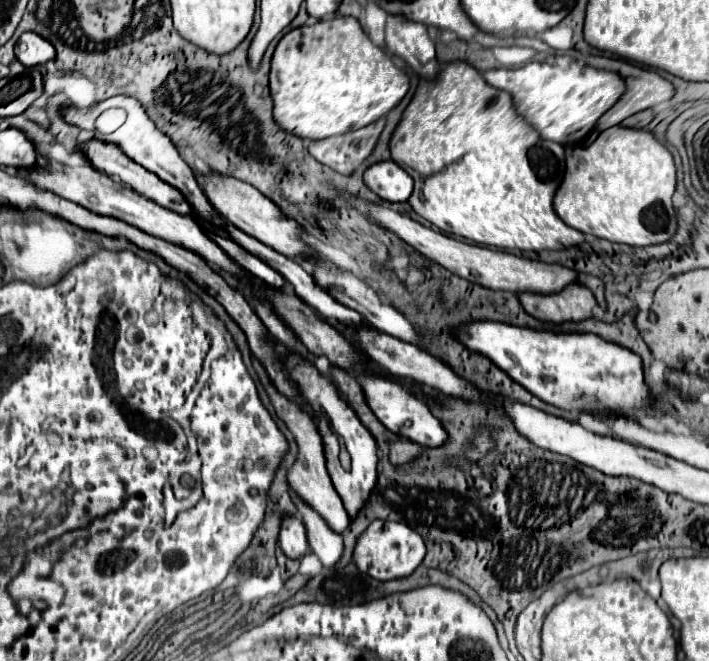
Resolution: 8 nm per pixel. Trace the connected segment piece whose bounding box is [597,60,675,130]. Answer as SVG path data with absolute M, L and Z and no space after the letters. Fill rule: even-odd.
M617 60L615 70L627 82L627 92L621 96L621 100L609 112L605 112L599 118L597 130L605 130L615 124L621 124L631 114L653 108L675 96L673 84L653 70L643 70L625 60Z

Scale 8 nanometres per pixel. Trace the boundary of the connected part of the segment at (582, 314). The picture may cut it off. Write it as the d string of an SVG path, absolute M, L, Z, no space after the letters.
M573 282L555 294L535 294L519 292L519 302L527 314L545 322L565 322L565 320L585 320L593 316L595 296L589 288Z

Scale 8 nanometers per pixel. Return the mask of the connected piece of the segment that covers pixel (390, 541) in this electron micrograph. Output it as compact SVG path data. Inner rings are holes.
M373 520L369 528L357 540L353 560L361 572L369 574L375 580L397 580L397 578L405 578L413 574L417 566L423 562L425 552L427 550L425 550L423 538L415 530L407 528L407 524Z

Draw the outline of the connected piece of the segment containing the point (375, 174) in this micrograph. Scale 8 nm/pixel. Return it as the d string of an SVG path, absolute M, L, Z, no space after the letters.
M393 160L377 162L365 172L365 184L383 200L407 202L413 192L411 176Z

